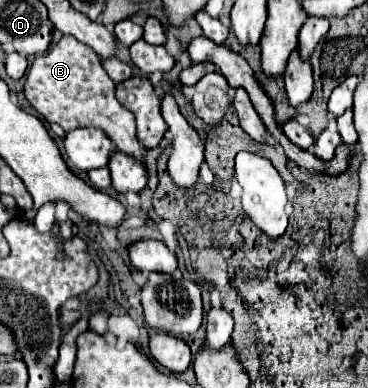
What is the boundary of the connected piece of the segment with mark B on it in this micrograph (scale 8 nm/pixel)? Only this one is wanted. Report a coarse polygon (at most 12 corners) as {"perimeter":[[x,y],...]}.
{"perimeter":[[63,36],[25,98],[65,132],[99,128],[141,160],[133,114],[99,56]]}

